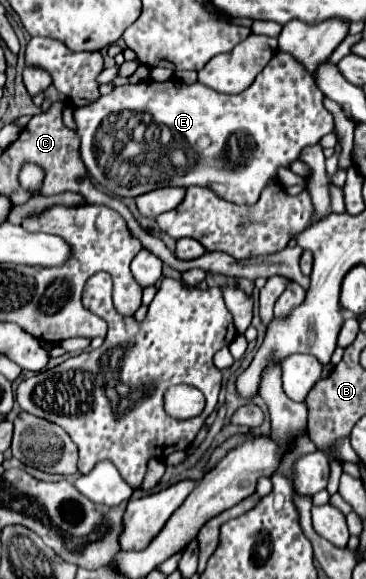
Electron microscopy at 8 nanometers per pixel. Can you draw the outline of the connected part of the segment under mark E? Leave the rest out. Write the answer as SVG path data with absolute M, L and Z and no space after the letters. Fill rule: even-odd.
M277 53L273 57L273 61L267 65L267 69L263 69L259 73L259 77L255 77L255 81L239 95L223 95L215 89L209 89L201 83L193 83L193 85L187 85L183 81L177 81L177 79L169 79L165 83L157 83L157 81L143 81L143 83L137 83L137 85L121 85L117 87L113 93L97 99L95 103L91 105L83 105L83 107L75 107L73 111L73 119L75 119L75 133L79 135L81 139L81 145L79 145L79 155L81 155L81 161L85 163L87 171L91 173L91 177L103 187L107 189L109 193L113 193L115 197L137 197L137 195L143 195L147 191L153 191L153 189L159 189L159 187L191 187L191 185L199 185L199 187L211 187L221 199L225 201L231 201L235 205L255 205L255 201L259 199L259 193L269 185L269 183L281 183L279 181L279 167L291 167L293 161L299 159L299 153L309 147L309 145L315 145L321 141L323 135L331 133L335 123L333 123L333 115L323 107L323 93L321 89L315 85L315 79L287 53ZM135 133L143 133L143 139L135 139ZM227 143L229 143L229 163L225 163L223 155L227 153Z

